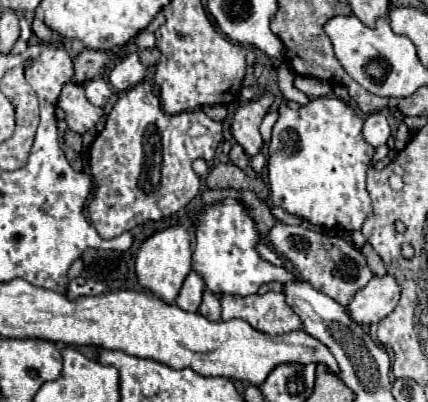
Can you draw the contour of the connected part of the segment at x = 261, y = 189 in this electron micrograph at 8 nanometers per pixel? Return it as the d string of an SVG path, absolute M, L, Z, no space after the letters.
M218 164L208 176L206 186L212 190L218 188L234 188L234 190L252 190L260 200L266 200L266 184L258 178L248 178L238 166L234 164Z

